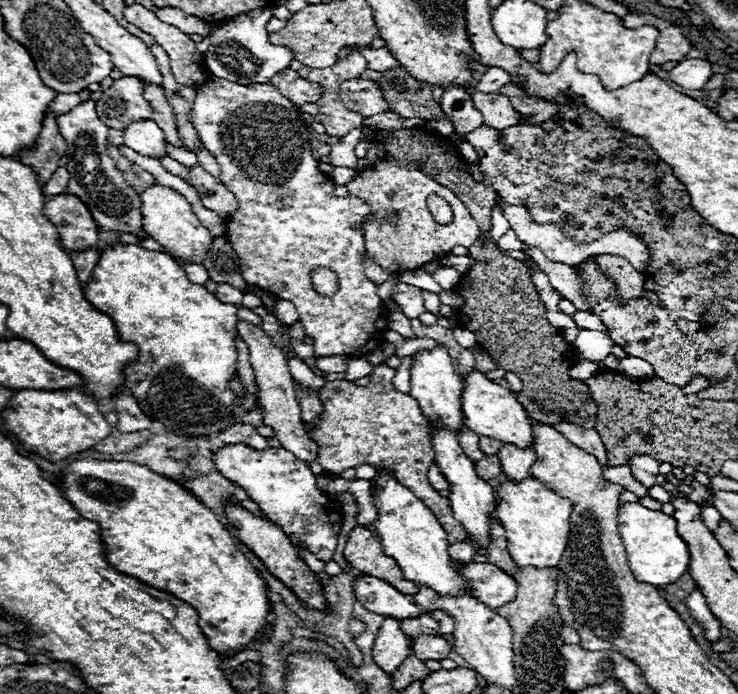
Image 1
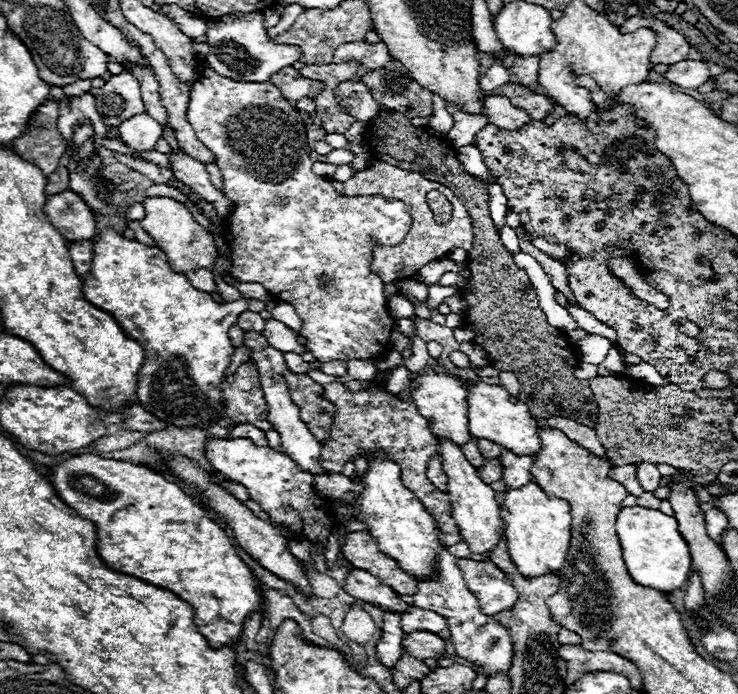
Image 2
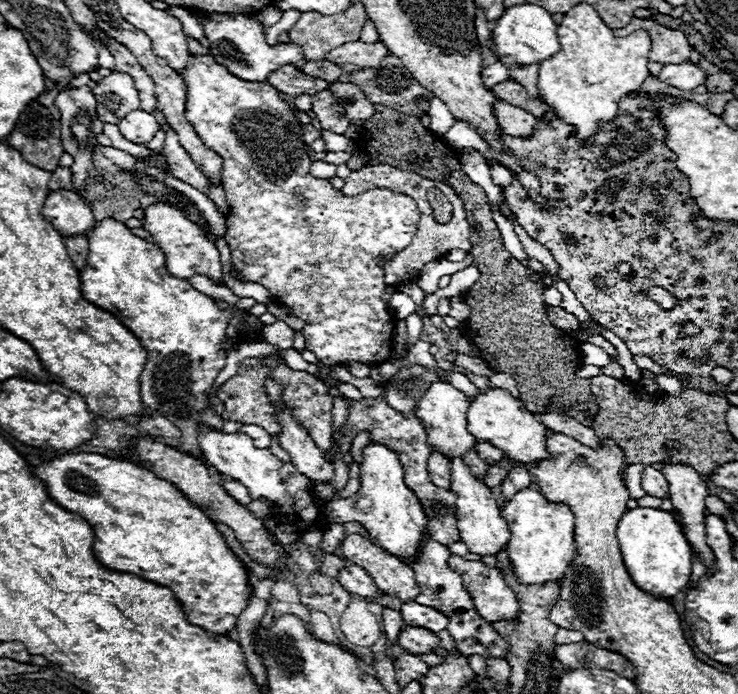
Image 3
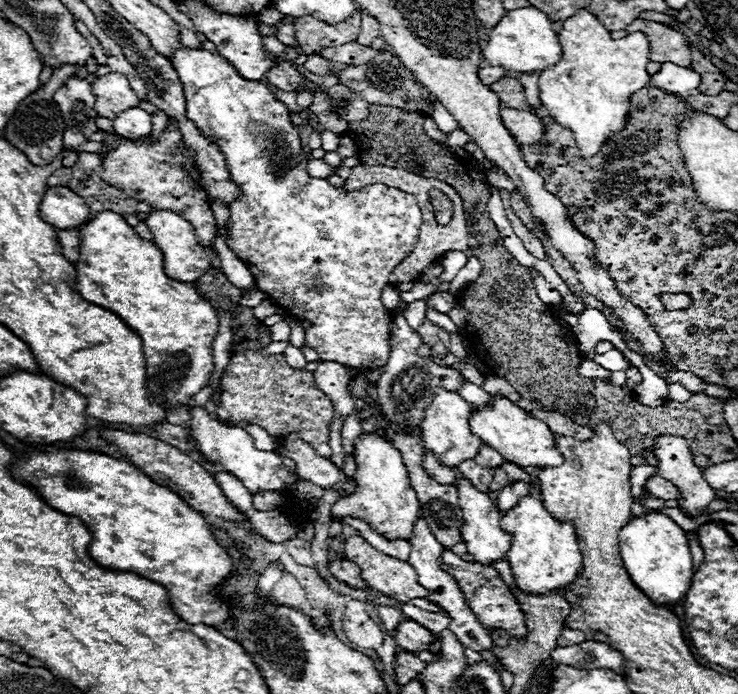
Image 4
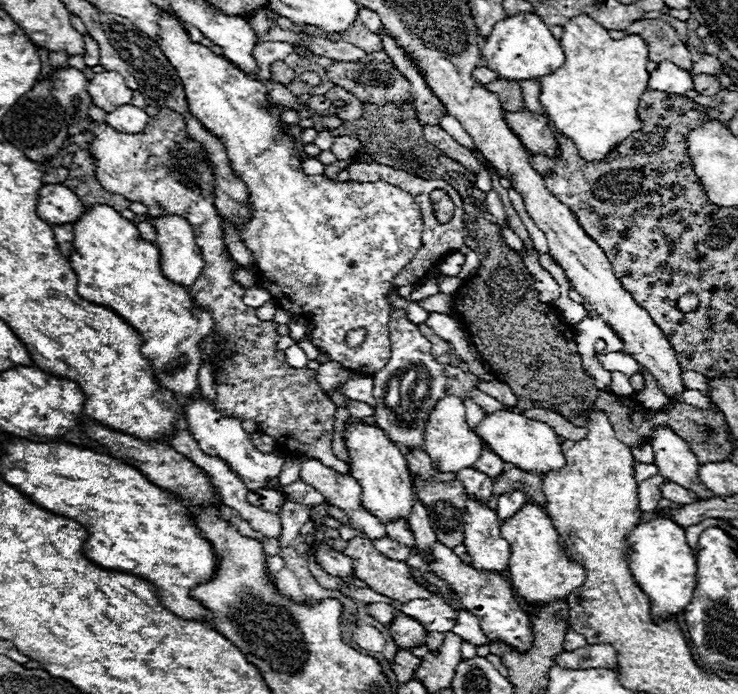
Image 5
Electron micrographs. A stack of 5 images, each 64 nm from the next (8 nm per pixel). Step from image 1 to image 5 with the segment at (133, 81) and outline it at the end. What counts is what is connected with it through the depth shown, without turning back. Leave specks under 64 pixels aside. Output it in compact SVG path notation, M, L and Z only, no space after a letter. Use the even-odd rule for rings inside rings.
M118 72L94 74L94 78L88 82L88 92L94 104L104 112L114 112L114 108L132 102L132 90Z

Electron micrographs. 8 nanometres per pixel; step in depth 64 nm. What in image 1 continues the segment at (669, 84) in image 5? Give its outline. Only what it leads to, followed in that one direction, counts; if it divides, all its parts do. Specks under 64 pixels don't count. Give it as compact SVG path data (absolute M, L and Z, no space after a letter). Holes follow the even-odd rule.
M690 58L682 60L676 68L670 70L670 78L688 90L702 90L704 84L712 78L712 64L708 60L700 58Z

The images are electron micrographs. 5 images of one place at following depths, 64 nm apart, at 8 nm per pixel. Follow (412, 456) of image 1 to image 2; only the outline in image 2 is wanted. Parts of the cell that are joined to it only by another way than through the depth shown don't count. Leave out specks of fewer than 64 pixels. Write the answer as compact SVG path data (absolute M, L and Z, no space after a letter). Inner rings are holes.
M390 372L382 376L376 374L372 386L358 392L350 392L348 388L344 388L342 382L324 384L324 398L334 404L334 418L328 438L322 444L320 464L324 466L324 470L340 474L344 464L354 462L356 456L370 458L374 452L386 452L388 460L394 460L400 466L400 480L404 482L404 486L410 488L422 500L426 510L438 520L438 526L442 530L440 542L444 546L458 544L462 542L462 536L454 518L450 516L450 498L446 492L440 492L436 486L432 486L426 478L428 460L432 454L436 454L434 448L438 448L436 436L432 434L426 418L418 414L418 408L412 400L402 400L384 388L384 382L388 378Z

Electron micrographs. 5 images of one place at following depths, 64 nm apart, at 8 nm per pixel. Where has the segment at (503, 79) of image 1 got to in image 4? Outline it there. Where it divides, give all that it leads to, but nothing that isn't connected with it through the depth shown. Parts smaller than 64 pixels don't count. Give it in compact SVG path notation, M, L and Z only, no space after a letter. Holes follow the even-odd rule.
M486 66L486 68L480 68L478 70L478 76L480 76L482 84L490 86L490 84L498 82L500 78L504 78L506 76L506 70L502 66Z

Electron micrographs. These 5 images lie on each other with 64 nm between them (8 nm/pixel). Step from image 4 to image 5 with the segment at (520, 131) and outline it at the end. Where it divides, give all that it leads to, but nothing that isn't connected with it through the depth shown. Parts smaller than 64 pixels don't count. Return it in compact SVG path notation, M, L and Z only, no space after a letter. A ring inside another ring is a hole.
M504 112L504 118L526 150L548 154L556 152L554 132L548 128L544 116L532 112Z

